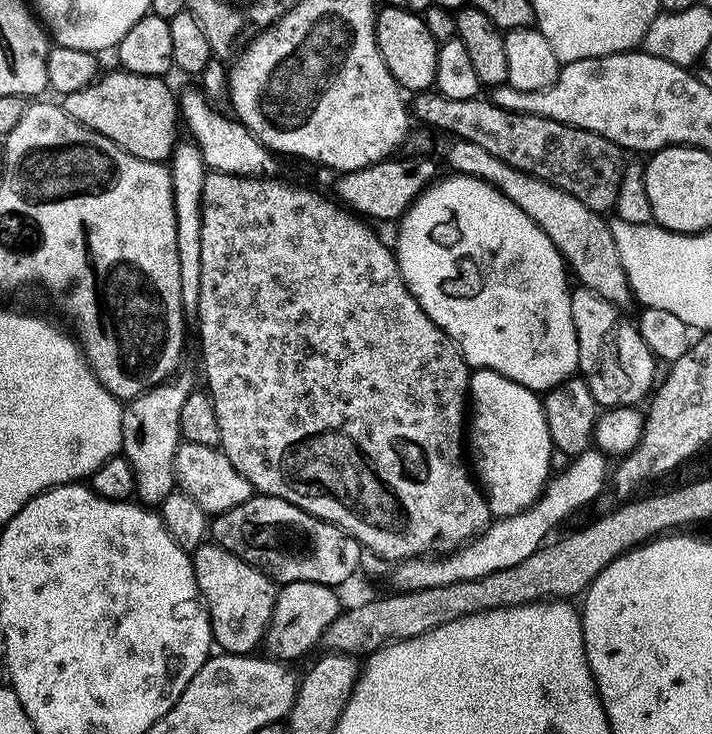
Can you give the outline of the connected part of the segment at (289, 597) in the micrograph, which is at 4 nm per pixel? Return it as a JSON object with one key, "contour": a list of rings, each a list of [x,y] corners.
{"contour":[[[294,582],[285,584],[277,591],[276,605],[264,632],[263,647],[269,657],[283,662],[293,662],[299,656],[304,656],[315,644],[324,639],[326,626],[342,615],[340,600],[336,597],[337,589],[326,584],[314,582]]]}

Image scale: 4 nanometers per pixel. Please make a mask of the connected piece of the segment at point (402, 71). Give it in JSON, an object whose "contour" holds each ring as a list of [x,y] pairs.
{"contour":[[[384,6],[376,14],[378,50],[397,84],[409,93],[412,91],[412,94],[427,92],[436,83],[438,40],[432,37],[431,30],[420,19],[417,13],[408,12],[405,8]]]}

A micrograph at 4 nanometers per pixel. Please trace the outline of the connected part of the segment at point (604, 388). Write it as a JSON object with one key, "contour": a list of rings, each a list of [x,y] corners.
{"contour":[[[573,302],[570,306],[578,338],[579,371],[599,407],[633,405],[638,398],[647,397],[655,385],[657,376],[653,347],[642,340],[637,325],[624,318],[621,307],[605,302],[595,303]]]}

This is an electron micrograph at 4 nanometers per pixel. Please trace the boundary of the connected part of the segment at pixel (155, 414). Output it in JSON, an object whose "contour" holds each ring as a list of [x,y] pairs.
{"contour":[[[185,370],[173,373],[163,384],[153,385],[144,393],[129,399],[120,411],[122,422],[121,453],[134,471],[135,497],[144,506],[160,506],[176,490],[180,420],[182,405],[196,384]]]}

